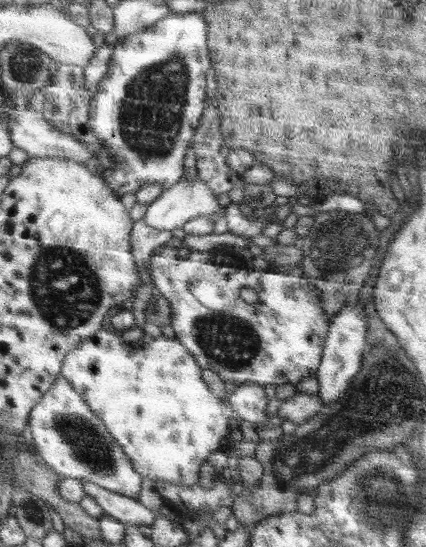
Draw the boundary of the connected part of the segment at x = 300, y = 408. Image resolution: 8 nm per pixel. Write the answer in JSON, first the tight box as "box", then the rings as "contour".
{"box":[276,392,325,425],"contour":[[[298,392],[292,398],[283,400],[278,412],[276,412],[276,416],[283,418],[283,421],[301,425],[306,420],[314,418],[325,406],[317,394],[308,395],[304,392]]]}

